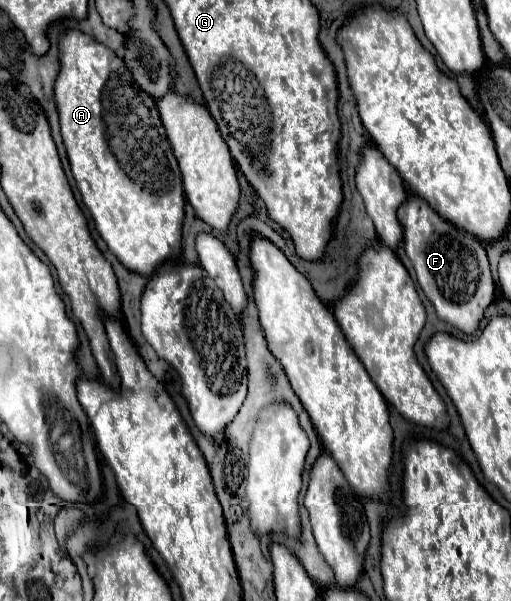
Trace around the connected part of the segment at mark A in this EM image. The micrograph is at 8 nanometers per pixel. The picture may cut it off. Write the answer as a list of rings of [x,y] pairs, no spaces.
[[[73,29],[61,37],[59,49],[61,71],[55,81],[55,101],[67,157],[83,203],[91,211],[95,227],[109,251],[129,267],[129,271],[149,277],[165,259],[181,255],[181,227],[185,217],[181,173],[159,119],[159,111],[155,101],[133,81],[125,63],[103,43]]]

